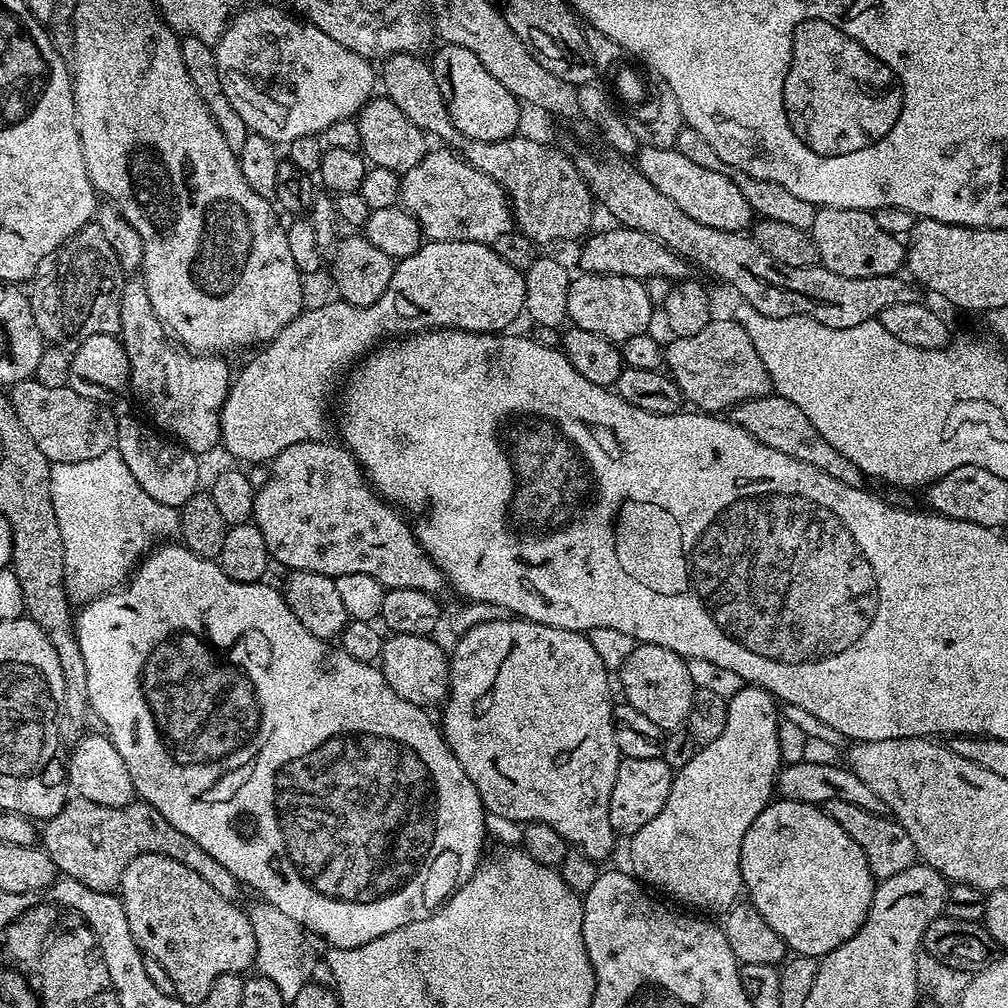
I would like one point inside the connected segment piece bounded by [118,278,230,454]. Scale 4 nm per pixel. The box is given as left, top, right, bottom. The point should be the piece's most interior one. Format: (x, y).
(182, 391)

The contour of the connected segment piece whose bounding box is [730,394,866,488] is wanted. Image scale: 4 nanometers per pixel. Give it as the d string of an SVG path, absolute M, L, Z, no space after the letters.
M769 394L747 400L731 409L730 419L758 442L762 442L762 446L770 446L770 450L782 450L782 454L790 454L790 458L798 458L798 462L806 462L851 488L859 488L865 483L866 477L860 468L854 466L846 454L834 450L834 446L830 446L830 442L826 442L826 438L814 430L814 422L810 422L810 418L806 418L806 414L802 414L802 410L798 410L798 406L786 398Z

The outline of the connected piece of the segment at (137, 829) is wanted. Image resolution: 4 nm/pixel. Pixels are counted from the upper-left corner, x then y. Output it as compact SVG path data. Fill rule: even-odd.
M81 796L69 798L62 806L62 810L54 814L54 818L43 821L42 847L53 859L57 873L63 874L69 880L82 882L82 886L90 886L90 890L99 892L115 893L119 889L126 866L130 866L134 858L151 852L174 858L174 862L182 862L182 866L190 866L190 870L203 876L216 878L216 875L221 875L222 872L220 864L212 860L210 854L203 852L198 842L194 842L194 838L189 838L188 835L182 834L182 830L170 826L170 822L162 818L157 808L143 802L133 802L126 808L111 808L98 806L98 802L90 802Z

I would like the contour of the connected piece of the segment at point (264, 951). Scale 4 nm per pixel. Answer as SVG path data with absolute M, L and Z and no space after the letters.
M256 902L253 908L247 909L250 926L254 926L254 942L256 943L255 971L259 975L270 978L278 990L282 990L285 1002L298 998L298 994L313 979L316 972L316 952L312 949L313 941L309 933L294 918L282 914L278 906L270 906L263 902Z

